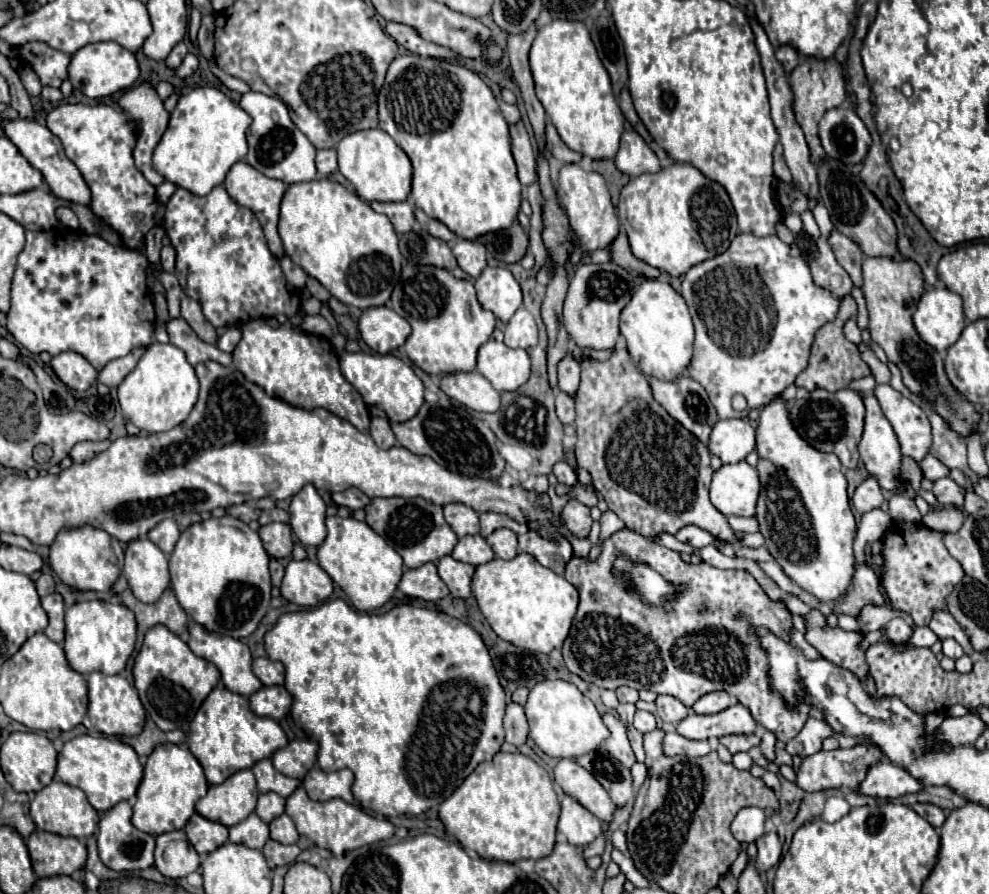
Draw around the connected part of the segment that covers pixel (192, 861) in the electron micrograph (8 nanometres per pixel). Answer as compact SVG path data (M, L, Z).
M174 830L156 836L154 866L166 878L184 878L200 868L200 856L192 844L188 844L186 832Z

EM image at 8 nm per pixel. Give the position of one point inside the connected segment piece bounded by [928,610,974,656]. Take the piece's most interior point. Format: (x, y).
(944, 626)

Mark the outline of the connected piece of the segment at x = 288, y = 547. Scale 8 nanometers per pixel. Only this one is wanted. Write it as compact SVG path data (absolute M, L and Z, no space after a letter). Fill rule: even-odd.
M272 522L266 526L260 526L258 530L260 540L272 558L284 558L292 554L292 530L288 524Z

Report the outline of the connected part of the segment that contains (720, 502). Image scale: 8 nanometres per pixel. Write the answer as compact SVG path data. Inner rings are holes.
M746 460L722 464L710 484L710 500L724 516L754 516L760 474Z

